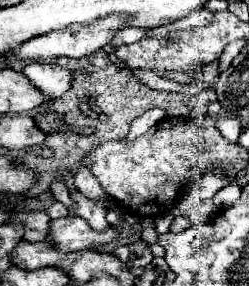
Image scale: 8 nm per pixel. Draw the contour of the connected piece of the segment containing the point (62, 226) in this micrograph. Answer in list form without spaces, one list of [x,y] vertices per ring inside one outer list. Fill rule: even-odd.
[[[76,215],[54,219],[50,227],[52,231],[50,231],[48,241],[56,243],[60,251],[82,251],[90,247],[100,247],[120,237],[120,227],[110,225],[104,231],[92,231],[88,221]]]

